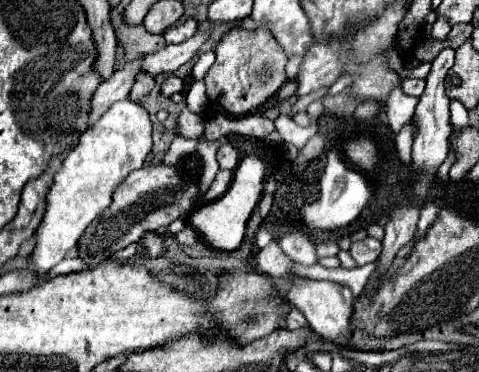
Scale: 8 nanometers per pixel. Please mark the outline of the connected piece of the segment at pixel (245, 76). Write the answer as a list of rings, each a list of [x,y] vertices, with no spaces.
[[[232,28],[216,46],[216,62],[208,68],[204,76],[206,94],[210,100],[222,104],[222,108],[232,116],[246,116],[272,98],[280,86],[286,82],[286,62],[288,56],[280,50],[280,44],[268,30],[244,30]]]

